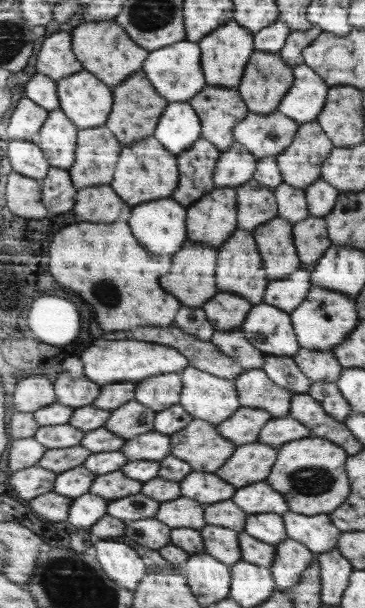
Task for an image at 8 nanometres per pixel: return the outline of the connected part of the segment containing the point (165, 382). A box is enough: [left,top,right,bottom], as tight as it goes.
[136,373,184,410]

